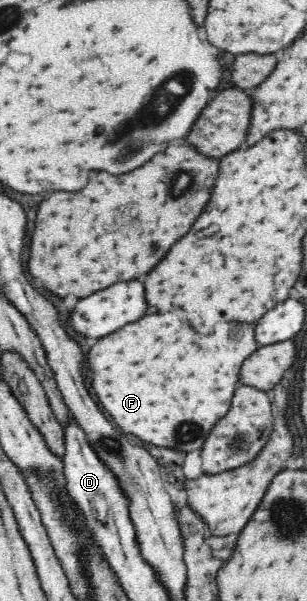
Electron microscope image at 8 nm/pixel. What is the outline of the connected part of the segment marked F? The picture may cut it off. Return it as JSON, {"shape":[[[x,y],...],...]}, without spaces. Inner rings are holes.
{"shape":[[[183,310],[143,316],[141,320],[97,339],[97,344],[90,343],[93,348],[87,354],[87,370],[91,374],[91,388],[117,428],[125,434],[133,434],[153,446],[173,448],[186,454],[193,452],[202,448],[217,420],[228,414],[231,396],[239,382],[239,368],[259,347],[253,328],[253,324],[217,324],[211,336],[197,336]]]}

